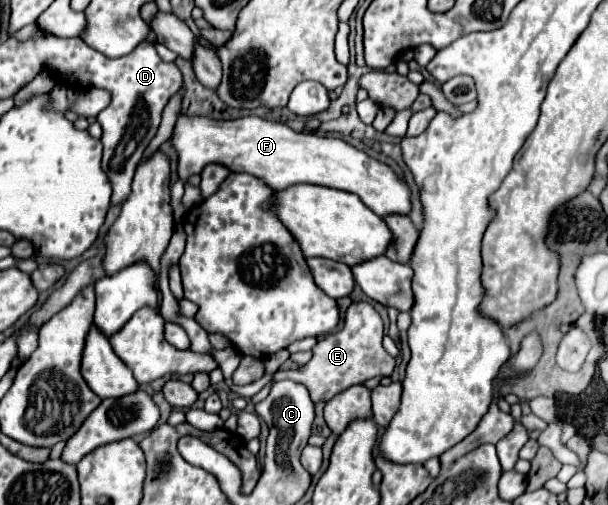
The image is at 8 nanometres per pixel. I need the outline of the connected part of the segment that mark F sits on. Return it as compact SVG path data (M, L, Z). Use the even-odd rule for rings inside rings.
M178 115L172 139L178 151L178 175L182 181L200 173L208 163L222 163L236 173L260 177L278 191L298 183L324 185L356 193L380 217L410 213L410 185L386 163L336 137L296 133L280 121L266 121L256 115L232 121Z

